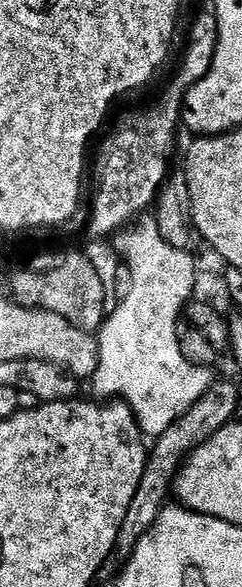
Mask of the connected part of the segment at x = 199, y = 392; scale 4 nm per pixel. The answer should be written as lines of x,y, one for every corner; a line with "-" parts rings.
150,216
139,217
133,224
119,230
113,235
112,241
115,252
122,257
119,259
130,267
132,288
128,296
117,303
119,306
109,311
101,330
97,331
98,367
92,385
99,394
99,399
121,399
130,406
138,418
143,435
157,436
167,430
177,418
184,416
184,412
188,412
188,408
192,408
192,404
196,404
196,400
208,392
212,381
211,371
207,367
184,360
180,344
176,340
176,323
186,303
194,298
195,255
189,250
174,248
164,240
155,219

